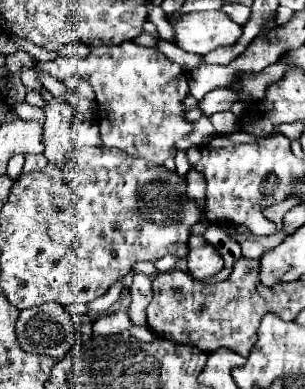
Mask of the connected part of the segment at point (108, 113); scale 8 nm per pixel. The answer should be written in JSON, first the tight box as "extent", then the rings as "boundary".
{"extent":[78,42,194,166],"boundary":[[[124,42],[122,46],[112,46],[110,50],[94,50],[84,62],[80,62],[78,76],[88,80],[88,84],[94,88],[102,146],[116,146],[132,158],[144,158],[162,166],[168,158],[176,156],[178,150],[174,144],[188,138],[194,130],[194,122],[184,118],[186,108],[182,104],[182,100],[188,96],[188,76],[178,64],[170,62],[156,48],[144,48],[136,46],[134,42]]]}

